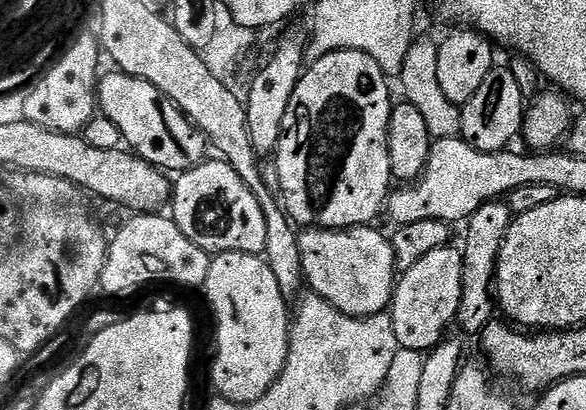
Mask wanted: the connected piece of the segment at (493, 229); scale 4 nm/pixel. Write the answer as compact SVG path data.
M501 199L490 200L482 204L472 214L469 220L465 221L466 237L460 243L462 254L462 297L456 317L457 327L462 327L468 335L474 338L481 337L482 331L492 323L495 323L496 316L496 277L498 274L498 255L502 249L504 238L510 229L512 213L509 203Z

